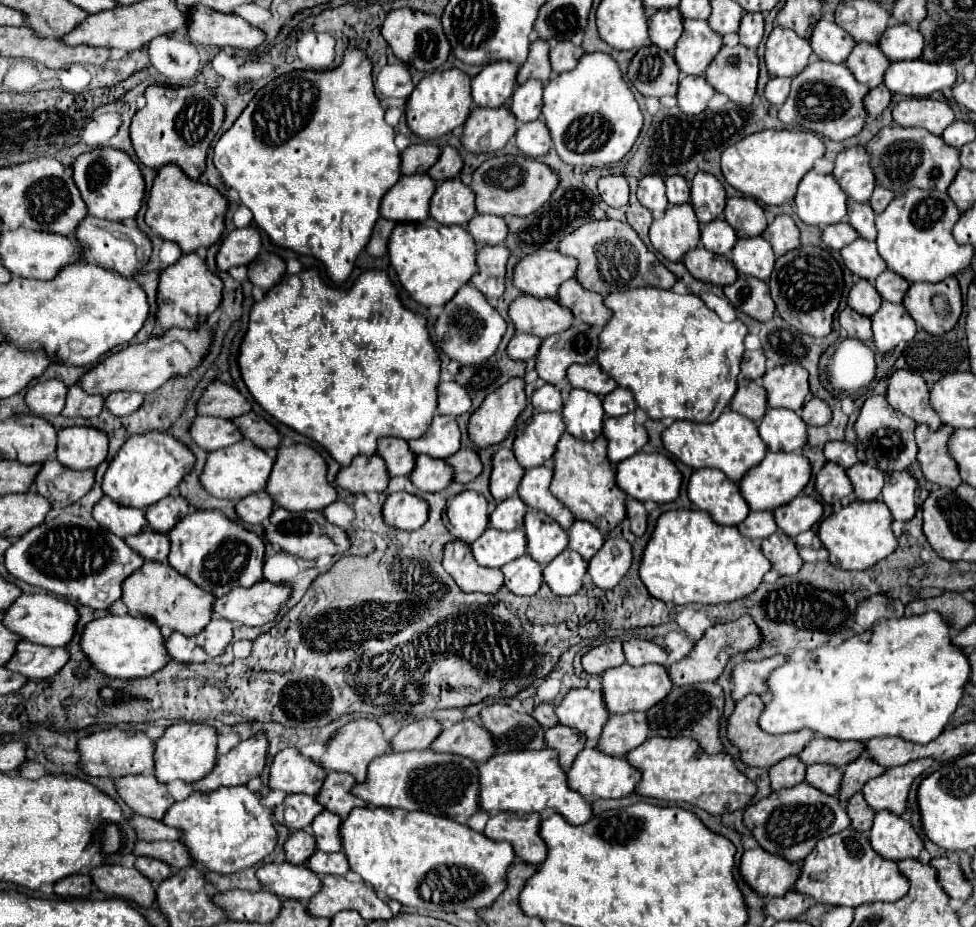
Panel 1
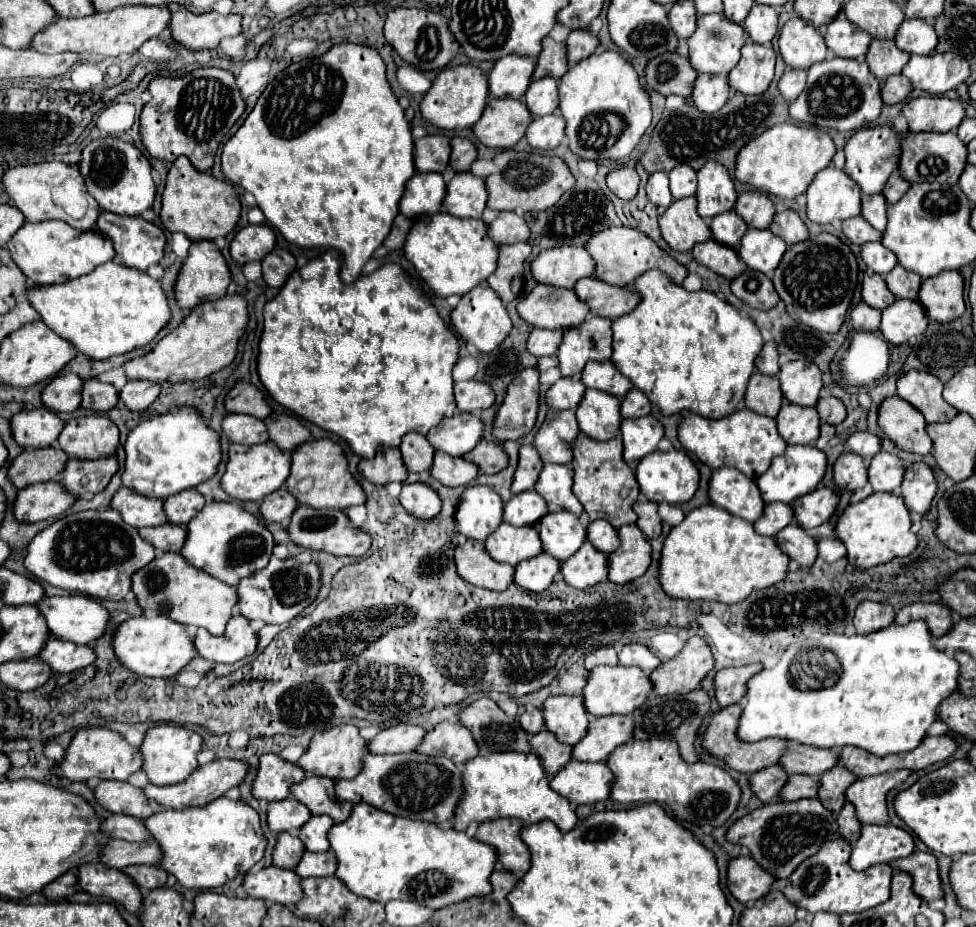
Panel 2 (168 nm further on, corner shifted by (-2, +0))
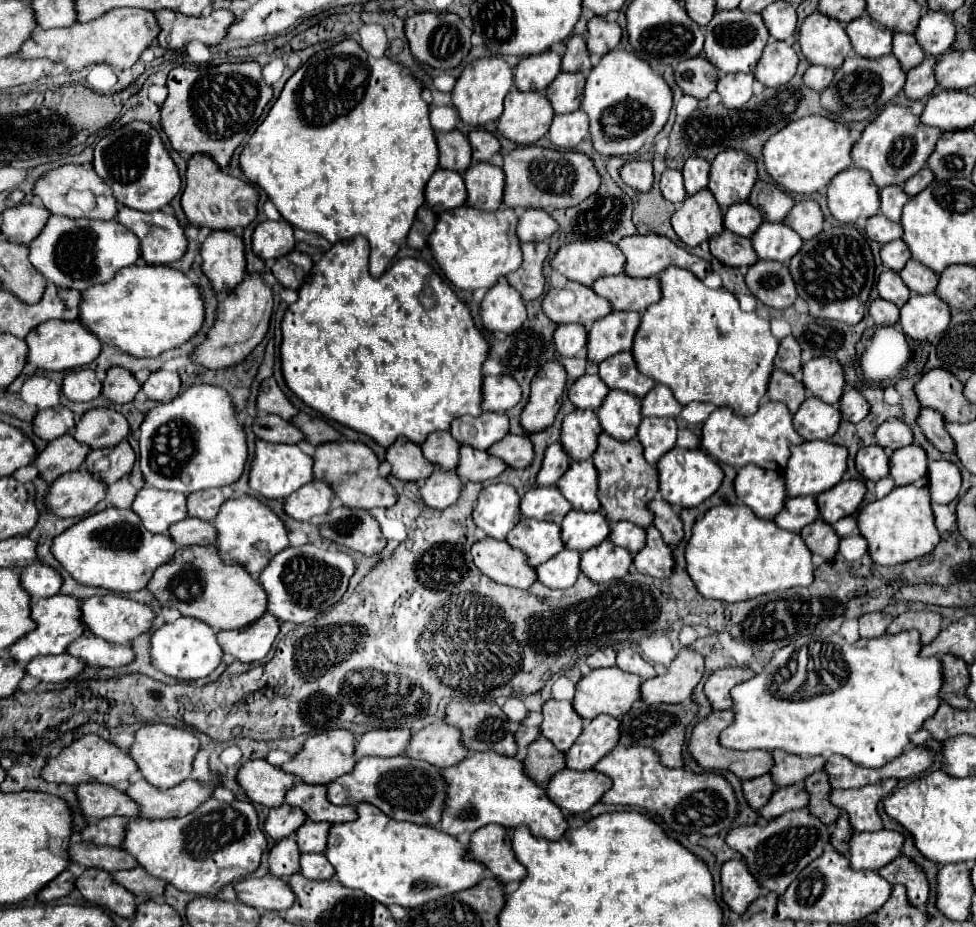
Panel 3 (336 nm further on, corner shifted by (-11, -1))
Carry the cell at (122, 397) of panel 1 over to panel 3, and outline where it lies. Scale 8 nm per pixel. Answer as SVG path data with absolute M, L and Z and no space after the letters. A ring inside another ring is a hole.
M153 371L147 381L141 385L141 391L147 395L151 401L171 401L179 393L181 381L177 373L171 371Z

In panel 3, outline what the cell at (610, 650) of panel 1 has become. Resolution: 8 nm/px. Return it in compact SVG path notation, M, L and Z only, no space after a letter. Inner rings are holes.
M603 649L603 651L597 651L593 655L587 657L587 665L591 669L599 669L599 667L611 667L615 665L615 657L617 653L613 649Z

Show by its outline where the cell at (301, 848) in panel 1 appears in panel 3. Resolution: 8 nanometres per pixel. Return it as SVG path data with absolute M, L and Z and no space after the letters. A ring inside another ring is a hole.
M293 837L281 839L271 851L269 851L269 869L271 875L277 877L291 877L299 871L299 847L295 845Z

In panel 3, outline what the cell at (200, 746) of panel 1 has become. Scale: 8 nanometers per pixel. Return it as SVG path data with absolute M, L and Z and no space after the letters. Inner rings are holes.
M165 723L143 725L135 733L135 743L129 749L131 757L135 759L135 763L139 765L141 773L143 773L145 781L149 781L151 785L155 785L159 789L169 789L169 787L183 783L185 779L189 779L197 751L199 751L199 739L191 731L171 727Z

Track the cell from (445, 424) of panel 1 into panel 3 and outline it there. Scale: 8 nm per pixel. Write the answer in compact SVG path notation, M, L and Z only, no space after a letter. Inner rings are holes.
M481 413L479 417L457 417L451 423L451 435L461 445L487 451L509 433L509 419L503 413Z

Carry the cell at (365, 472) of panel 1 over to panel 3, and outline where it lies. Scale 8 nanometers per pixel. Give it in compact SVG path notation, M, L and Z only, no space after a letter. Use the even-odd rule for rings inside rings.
M397 437L387 449L385 459L391 465L391 475L401 481L423 481L433 471L433 465L423 457L421 447L405 437Z

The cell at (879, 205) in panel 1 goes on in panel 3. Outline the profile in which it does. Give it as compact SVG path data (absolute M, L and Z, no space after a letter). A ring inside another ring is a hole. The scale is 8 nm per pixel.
M925 167L925 169L921 169L919 173L915 173L911 179L907 179L907 181L903 183L903 191L907 193L907 197L915 197L915 195L921 193L931 181L933 181L933 173Z

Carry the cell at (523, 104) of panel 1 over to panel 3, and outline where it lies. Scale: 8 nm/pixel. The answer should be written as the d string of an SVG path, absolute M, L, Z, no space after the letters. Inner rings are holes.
M559 73L545 89L545 95L551 101L555 113L577 111L583 99L583 85L585 77L581 73Z

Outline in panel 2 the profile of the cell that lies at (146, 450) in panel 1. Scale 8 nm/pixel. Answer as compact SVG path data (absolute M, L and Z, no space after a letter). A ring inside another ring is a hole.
M178 406L176 410L140 422L128 434L124 448L126 470L122 474L122 484L134 492L158 498L168 498L186 488L196 488L182 486L182 482L206 482L216 474L222 460L220 434L212 430L192 406ZM156 482L168 482L168 486L156 486Z

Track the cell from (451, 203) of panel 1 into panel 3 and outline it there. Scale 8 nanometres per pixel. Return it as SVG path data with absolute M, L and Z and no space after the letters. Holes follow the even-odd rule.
M471 163L463 175L467 205L481 211L497 211L503 203L505 175L491 163Z

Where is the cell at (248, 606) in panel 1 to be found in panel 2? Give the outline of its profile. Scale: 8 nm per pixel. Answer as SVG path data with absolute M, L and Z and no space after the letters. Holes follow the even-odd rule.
M272 556L270 564L262 572L254 572L252 576L240 580L238 610L248 620L262 620L266 624L288 624L316 600L320 586L320 566L316 562L302 564L296 558L280 560Z

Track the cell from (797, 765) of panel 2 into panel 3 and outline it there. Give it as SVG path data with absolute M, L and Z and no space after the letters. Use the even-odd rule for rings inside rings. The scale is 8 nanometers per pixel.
M775 749L773 759L775 765L771 769L771 775L777 787L805 781L811 773L823 769L825 761L825 757L791 757L791 753L779 753L779 749Z

